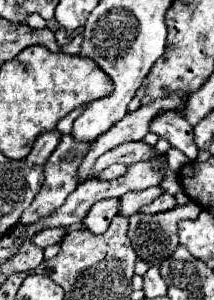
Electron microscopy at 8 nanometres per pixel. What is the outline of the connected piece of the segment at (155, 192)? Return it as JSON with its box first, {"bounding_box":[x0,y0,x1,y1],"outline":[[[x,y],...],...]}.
{"bounding_box":[119,186,163,216],"outline":[[[153,186],[153,188],[147,188],[147,190],[141,190],[141,192],[129,192],[121,198],[121,210],[119,214],[121,216],[131,216],[135,212],[139,212],[137,208],[153,202],[155,198],[159,198],[163,194],[163,188],[159,186]]]}

